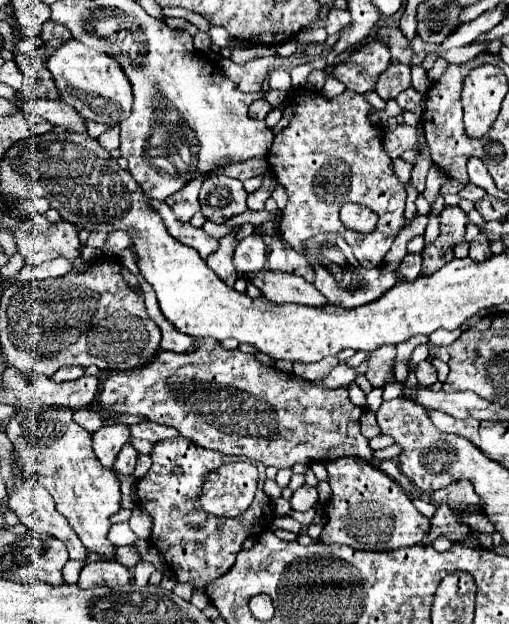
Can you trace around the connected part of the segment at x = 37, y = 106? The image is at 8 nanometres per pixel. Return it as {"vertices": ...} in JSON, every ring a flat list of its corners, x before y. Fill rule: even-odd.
{"vertices":[[29,99,23,103,21,109,31,111,35,115,41,115,41,117,49,119,49,123,53,123,69,133,79,133,79,135,87,133,87,125,85,125,85,119,81,117,81,113,73,111,73,107,69,107,65,101]]}

